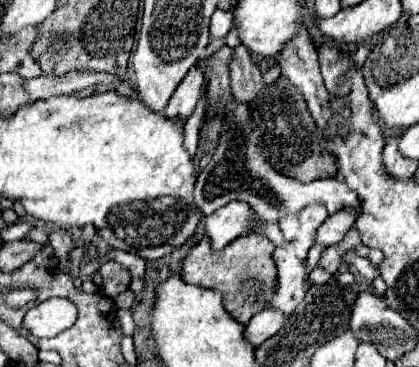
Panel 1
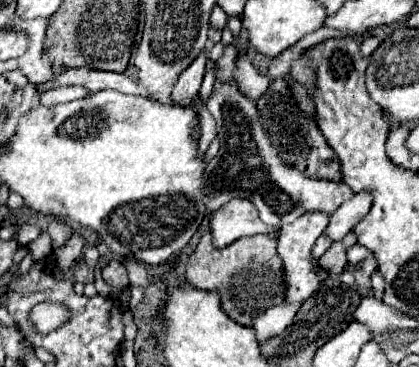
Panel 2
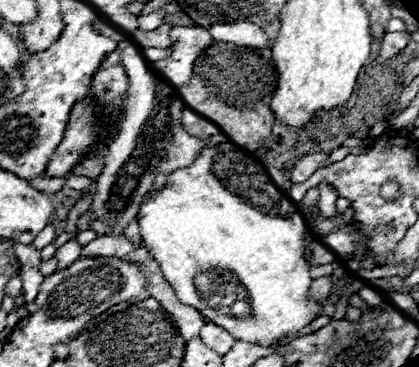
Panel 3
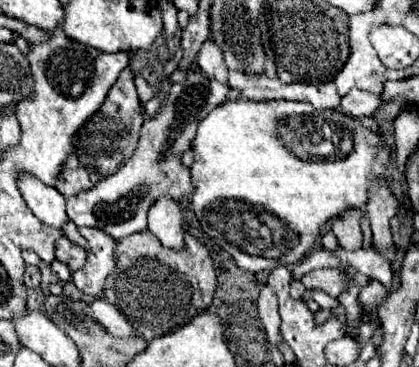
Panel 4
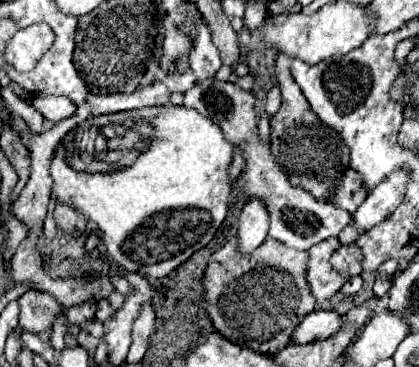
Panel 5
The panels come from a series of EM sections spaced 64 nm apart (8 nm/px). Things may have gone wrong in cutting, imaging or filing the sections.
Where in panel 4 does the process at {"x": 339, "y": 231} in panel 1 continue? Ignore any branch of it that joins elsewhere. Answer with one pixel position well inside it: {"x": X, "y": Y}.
{"x": 44, "y": 201}

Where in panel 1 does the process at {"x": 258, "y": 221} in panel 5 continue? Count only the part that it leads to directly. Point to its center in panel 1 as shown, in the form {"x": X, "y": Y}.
{"x": 235, "y": 220}

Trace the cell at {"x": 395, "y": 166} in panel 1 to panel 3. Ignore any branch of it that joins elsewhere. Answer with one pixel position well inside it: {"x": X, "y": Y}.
{"x": 35, "y": 36}

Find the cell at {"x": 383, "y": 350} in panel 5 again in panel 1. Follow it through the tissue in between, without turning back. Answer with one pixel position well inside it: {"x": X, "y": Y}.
{"x": 331, "y": 363}

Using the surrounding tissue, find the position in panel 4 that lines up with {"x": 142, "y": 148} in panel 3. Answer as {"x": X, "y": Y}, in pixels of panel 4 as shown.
{"x": 158, "y": 161}

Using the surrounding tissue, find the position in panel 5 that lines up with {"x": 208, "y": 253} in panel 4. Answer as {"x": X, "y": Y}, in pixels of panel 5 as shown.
{"x": 204, "y": 263}

